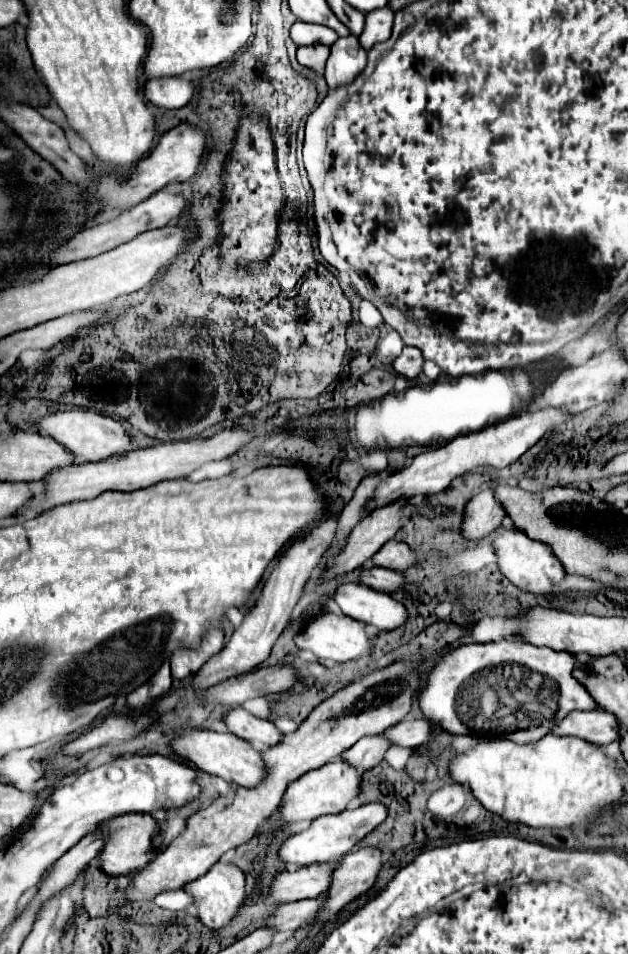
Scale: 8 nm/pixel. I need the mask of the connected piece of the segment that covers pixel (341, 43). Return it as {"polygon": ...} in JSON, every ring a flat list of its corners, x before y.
{"polygon":[[355,35,341,37,331,45,331,55,325,67,325,79,329,89,349,85,367,65,367,51,359,45]]}

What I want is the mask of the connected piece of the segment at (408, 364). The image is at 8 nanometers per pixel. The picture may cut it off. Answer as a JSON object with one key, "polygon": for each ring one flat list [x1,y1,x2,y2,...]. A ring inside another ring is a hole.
{"polygon":[[403,347,403,353,393,361,393,369,407,379,417,379,419,373,423,371,423,363,425,359,419,349]]}

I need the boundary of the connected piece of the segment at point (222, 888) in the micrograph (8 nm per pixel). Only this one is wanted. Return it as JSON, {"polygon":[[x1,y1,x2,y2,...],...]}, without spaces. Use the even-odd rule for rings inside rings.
{"polygon":[[215,863,201,879,191,881,183,889,195,897,195,905,199,909,199,919,209,929,225,929,233,921,233,917,239,913,239,909,247,897,245,873,235,865,223,865,223,863]]}

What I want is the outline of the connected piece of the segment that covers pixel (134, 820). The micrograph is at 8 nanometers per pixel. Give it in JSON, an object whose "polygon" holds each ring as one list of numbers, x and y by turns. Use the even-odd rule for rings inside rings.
{"polygon":[[143,813,121,815,119,819,113,819,111,823,103,823,103,829,107,827,111,827,111,843,103,847,103,855,101,855,101,869,107,875,113,875,113,877,129,875,131,871,143,869,145,865,149,865,159,853,159,847,155,847,153,837,161,831,161,823,155,817,143,815]]}

